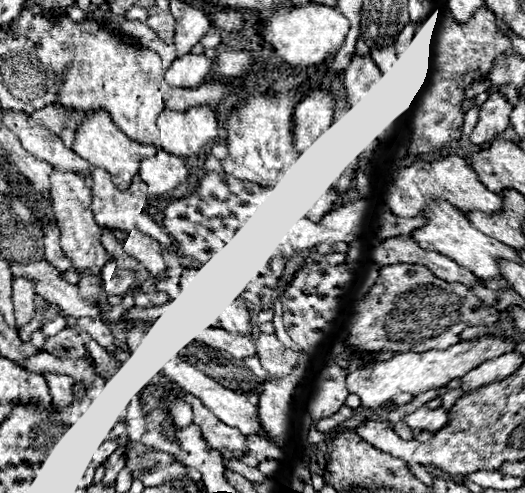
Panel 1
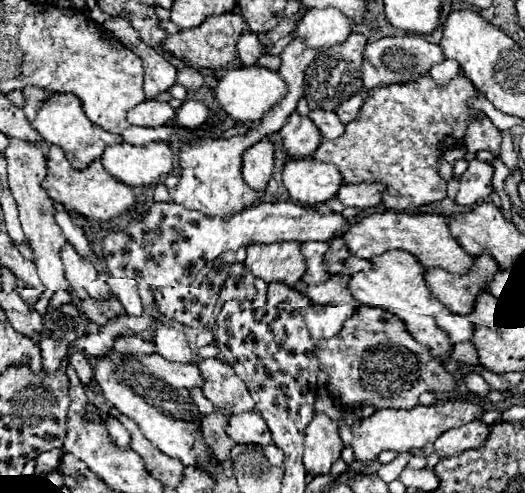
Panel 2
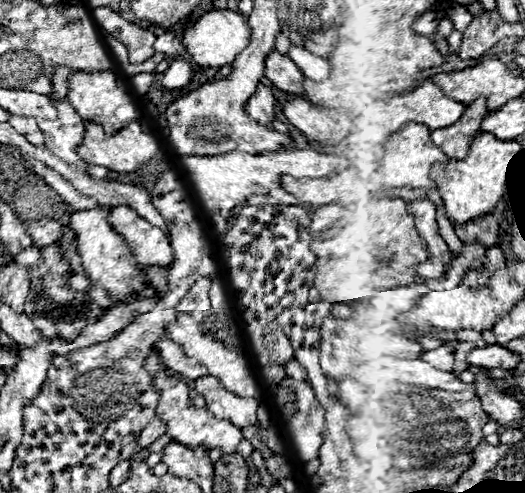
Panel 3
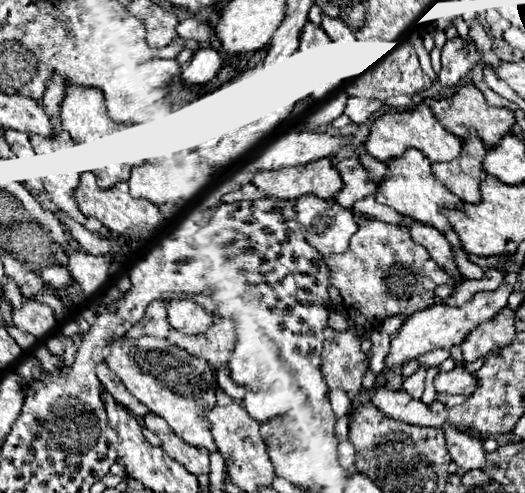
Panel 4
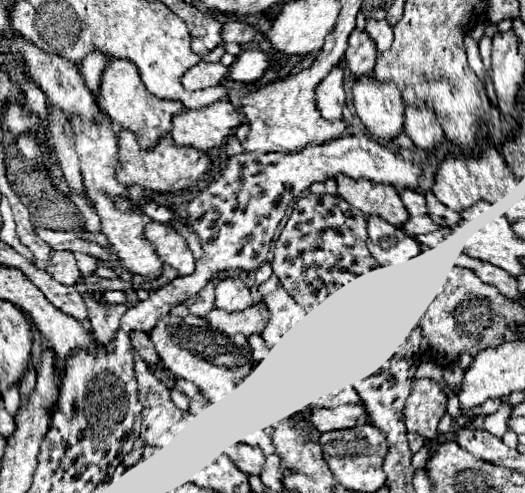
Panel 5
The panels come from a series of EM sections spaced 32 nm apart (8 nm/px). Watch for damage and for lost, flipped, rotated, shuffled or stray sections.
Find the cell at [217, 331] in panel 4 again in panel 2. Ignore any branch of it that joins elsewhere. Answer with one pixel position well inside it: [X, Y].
[179, 375]

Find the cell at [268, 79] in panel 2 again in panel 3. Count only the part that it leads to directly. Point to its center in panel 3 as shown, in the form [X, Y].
[214, 41]

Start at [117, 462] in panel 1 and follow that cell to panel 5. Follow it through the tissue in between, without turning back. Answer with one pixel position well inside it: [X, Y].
[135, 455]

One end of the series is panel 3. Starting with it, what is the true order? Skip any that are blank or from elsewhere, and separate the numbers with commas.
3, 4, 5, 2, 1

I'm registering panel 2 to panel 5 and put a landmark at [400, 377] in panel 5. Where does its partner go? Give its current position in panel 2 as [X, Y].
[296, 400]

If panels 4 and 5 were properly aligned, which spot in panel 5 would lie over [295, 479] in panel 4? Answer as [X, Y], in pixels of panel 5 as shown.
[349, 485]

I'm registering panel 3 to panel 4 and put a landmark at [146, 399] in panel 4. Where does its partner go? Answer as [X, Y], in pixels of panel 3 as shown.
[204, 361]

